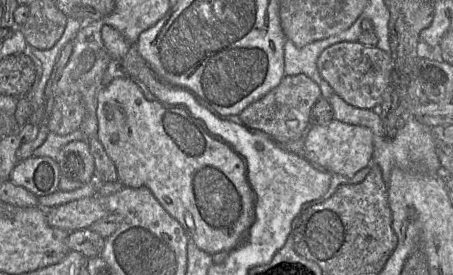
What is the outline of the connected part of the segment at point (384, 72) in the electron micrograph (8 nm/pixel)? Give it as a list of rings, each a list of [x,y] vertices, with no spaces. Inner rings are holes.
[[[342,41],[327,47],[319,55],[317,68],[334,93],[347,104],[361,109],[377,110],[391,80],[393,61],[389,53],[377,47]]]

